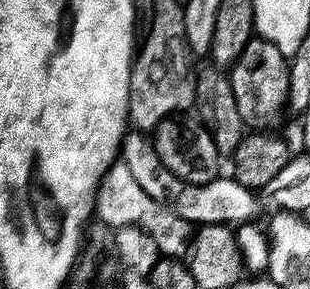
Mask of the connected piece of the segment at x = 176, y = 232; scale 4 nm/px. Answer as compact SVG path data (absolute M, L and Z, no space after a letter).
M121 161L111 164L102 176L101 183L95 193L95 216L107 228L122 228L126 225L139 225L148 231L148 235L156 242L156 247L161 256L183 256L189 250L192 237L191 224L182 216L176 215L167 205L152 199L140 183L132 176L126 164Z

